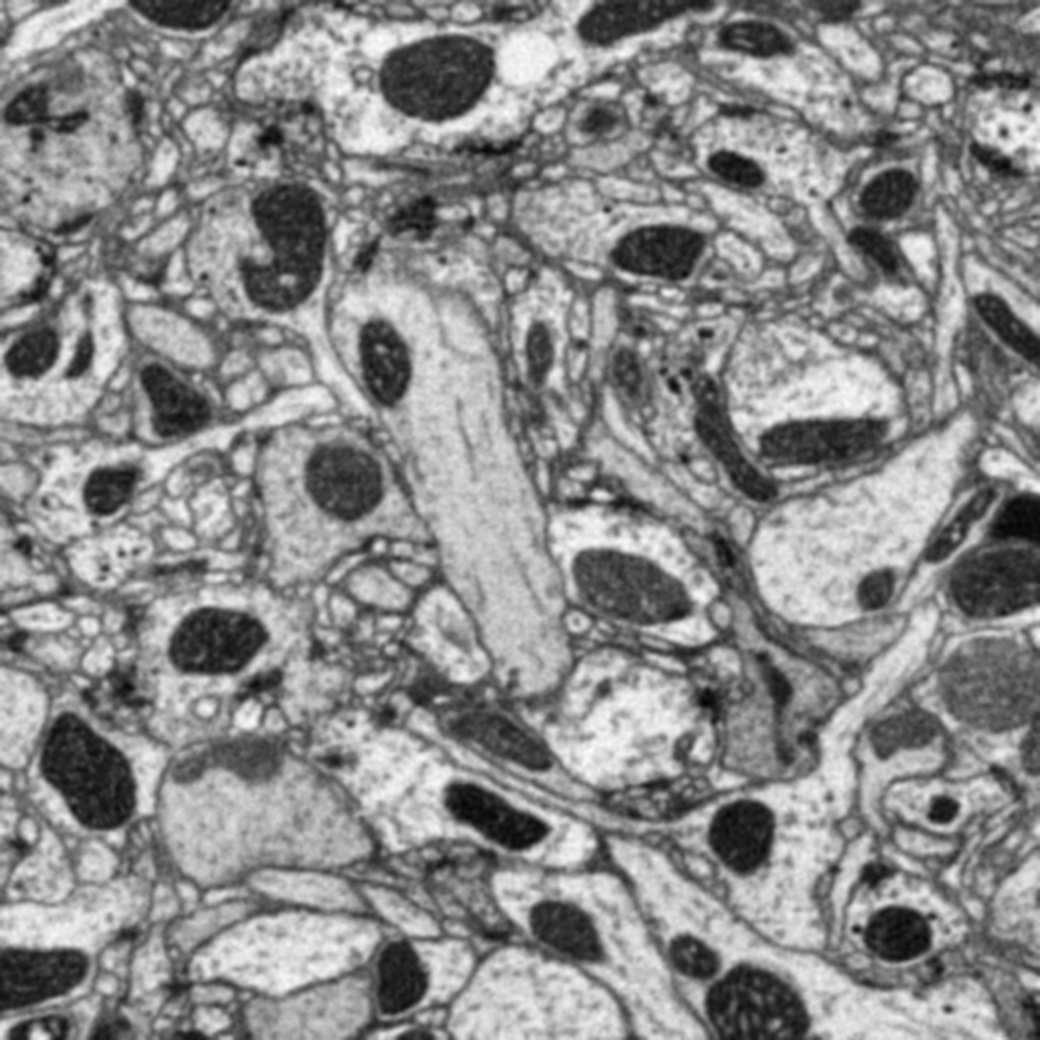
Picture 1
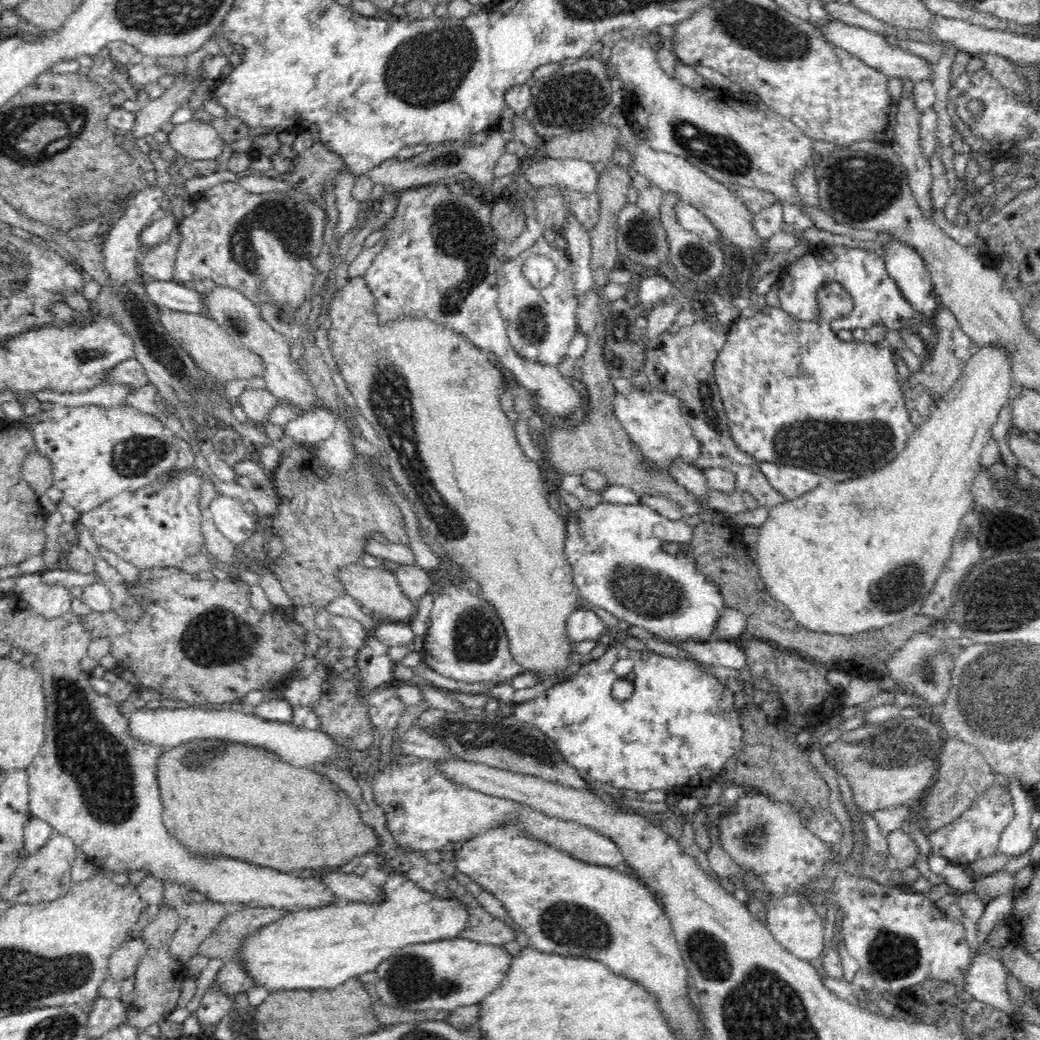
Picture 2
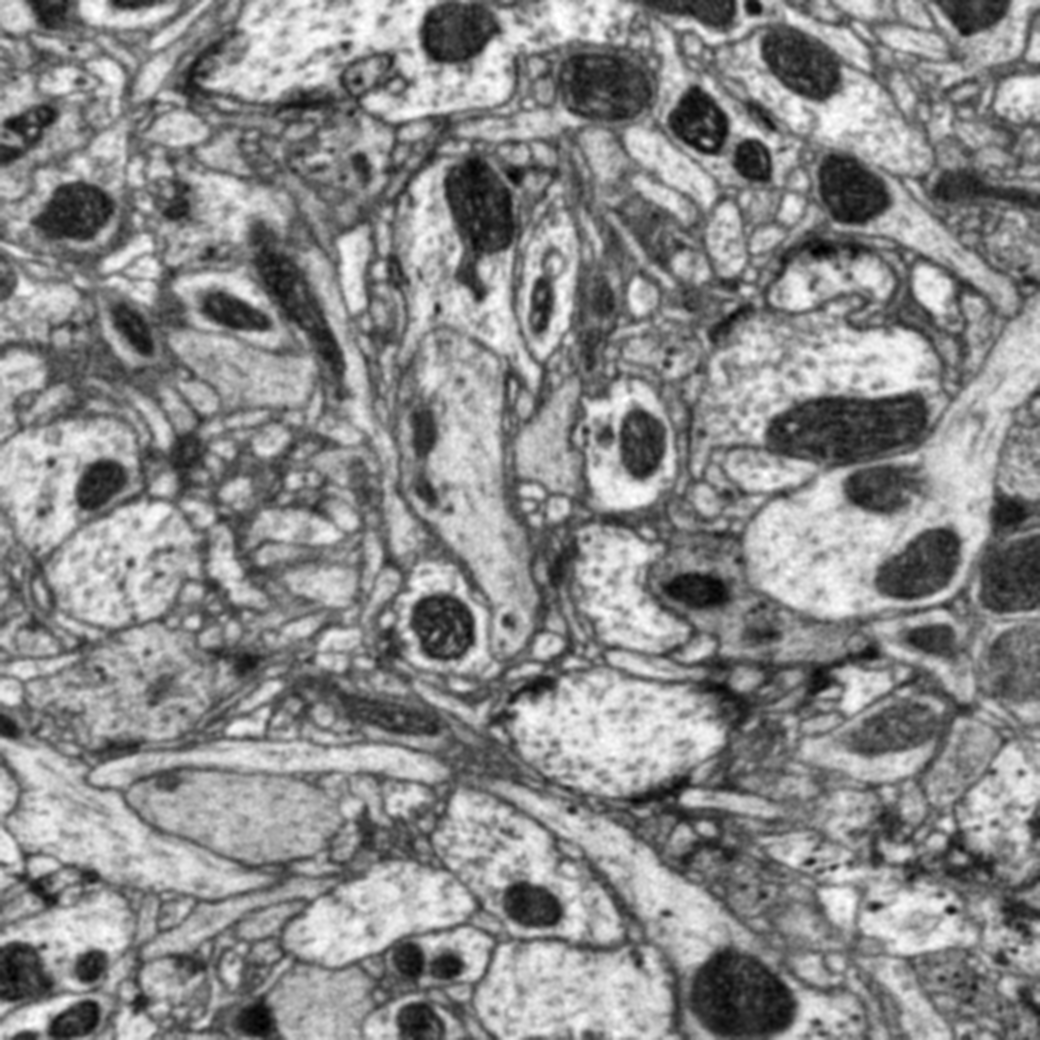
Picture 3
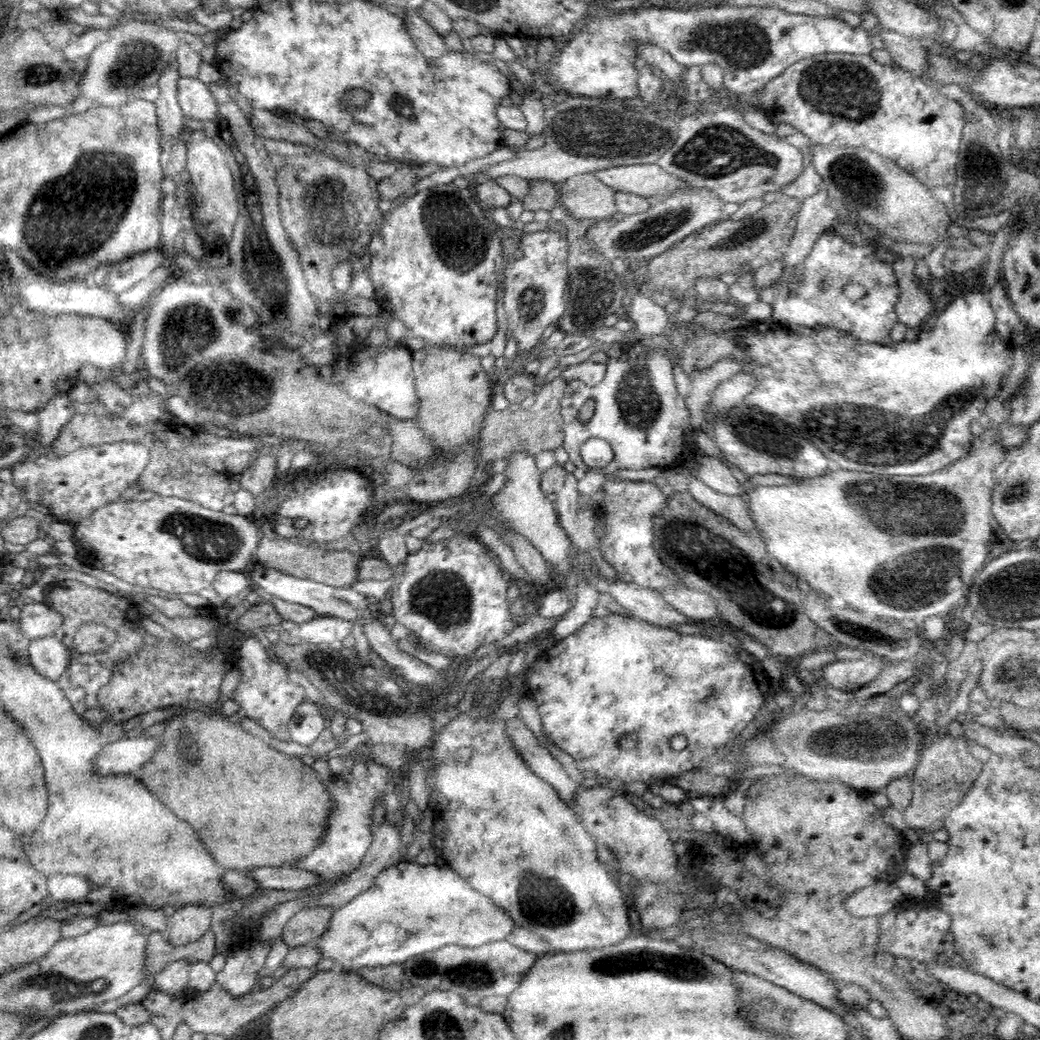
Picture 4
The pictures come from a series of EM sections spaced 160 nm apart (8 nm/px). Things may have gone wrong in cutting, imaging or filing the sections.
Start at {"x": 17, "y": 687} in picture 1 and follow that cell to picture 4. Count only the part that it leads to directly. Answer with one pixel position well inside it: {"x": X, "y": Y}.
{"x": 12, "y": 779}

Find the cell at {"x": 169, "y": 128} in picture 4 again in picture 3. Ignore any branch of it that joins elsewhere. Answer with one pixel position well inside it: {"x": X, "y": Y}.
{"x": 153, "y": 73}

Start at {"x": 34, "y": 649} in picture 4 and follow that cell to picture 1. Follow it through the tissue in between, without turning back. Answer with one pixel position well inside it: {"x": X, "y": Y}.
{"x": 47, "y": 616}

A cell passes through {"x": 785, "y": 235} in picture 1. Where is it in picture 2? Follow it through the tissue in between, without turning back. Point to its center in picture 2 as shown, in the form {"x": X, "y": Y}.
{"x": 731, "y": 215}

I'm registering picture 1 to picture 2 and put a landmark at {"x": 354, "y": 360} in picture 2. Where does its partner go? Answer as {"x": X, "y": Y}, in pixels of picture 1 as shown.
{"x": 358, "y": 360}

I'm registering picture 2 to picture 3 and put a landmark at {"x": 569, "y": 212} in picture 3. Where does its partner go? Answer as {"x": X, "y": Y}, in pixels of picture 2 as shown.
{"x": 549, "y": 222}

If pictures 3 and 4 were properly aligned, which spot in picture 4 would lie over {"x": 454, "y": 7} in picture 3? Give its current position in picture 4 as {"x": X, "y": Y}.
{"x": 436, "y": 53}

